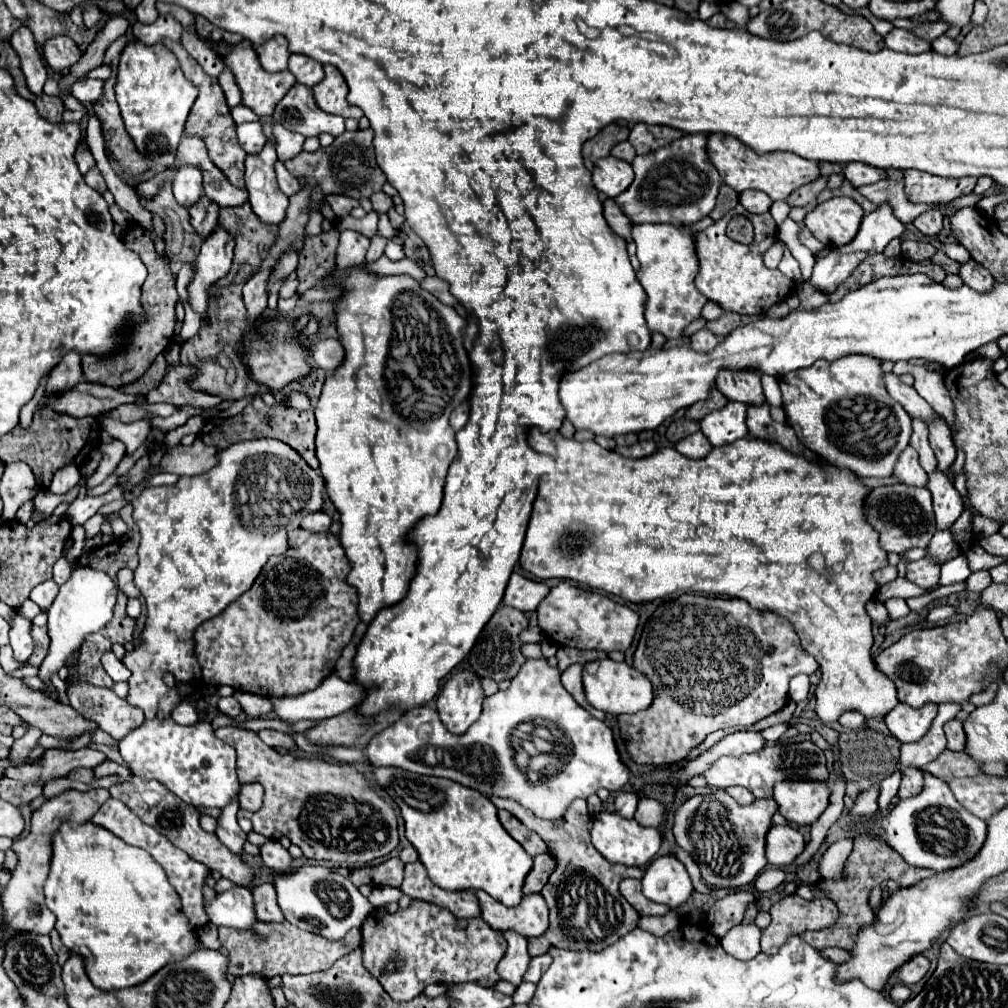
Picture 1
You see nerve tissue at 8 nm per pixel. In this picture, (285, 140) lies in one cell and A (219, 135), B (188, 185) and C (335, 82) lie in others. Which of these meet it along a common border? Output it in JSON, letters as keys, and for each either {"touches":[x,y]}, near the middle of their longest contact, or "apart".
{"A":"apart","B":"apart","C":"apart"}

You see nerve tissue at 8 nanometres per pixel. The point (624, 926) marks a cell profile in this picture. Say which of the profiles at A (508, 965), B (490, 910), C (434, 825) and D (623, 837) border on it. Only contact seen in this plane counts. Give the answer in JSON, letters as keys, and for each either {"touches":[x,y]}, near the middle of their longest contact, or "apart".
{"A":{"touches":[527,948]},"B":{"touches":[548,918]},"C":{"touches":[493,802]},"D":{"touches":[602,854]}}

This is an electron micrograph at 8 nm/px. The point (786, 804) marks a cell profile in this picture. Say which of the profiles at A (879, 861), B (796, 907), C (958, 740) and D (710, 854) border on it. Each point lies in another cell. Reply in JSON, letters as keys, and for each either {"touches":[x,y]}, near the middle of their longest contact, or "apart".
{"A":"apart","B":"apart","C":"apart","D":{"touches":[776,802]}}

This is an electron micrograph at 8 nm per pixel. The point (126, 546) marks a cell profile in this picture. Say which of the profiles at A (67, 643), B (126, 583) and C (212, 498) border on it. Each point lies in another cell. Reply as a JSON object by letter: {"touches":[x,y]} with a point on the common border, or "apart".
{"A":{"touches":[99,570]},"B":{"touches":[121,568]},"C":{"touches":[132,515]}}

